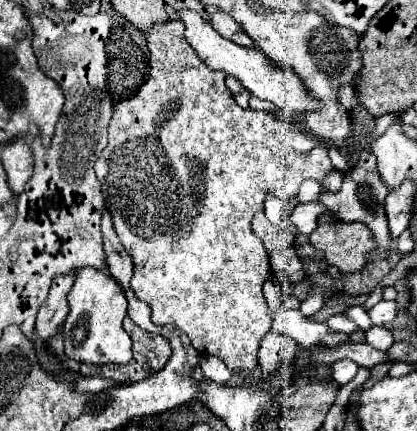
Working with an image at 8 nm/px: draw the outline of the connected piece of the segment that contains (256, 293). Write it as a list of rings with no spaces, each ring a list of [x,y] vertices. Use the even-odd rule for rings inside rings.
[[[181,20],[155,24],[153,30],[149,32],[147,40],[149,40],[149,52],[151,52],[151,76],[141,86],[141,94],[137,94],[137,96],[133,96],[129,100],[123,100],[123,102],[119,102],[115,106],[113,118],[111,118],[111,124],[109,124],[109,142],[103,148],[103,152],[101,152],[101,156],[99,156],[97,164],[95,164],[95,172],[97,172],[99,180],[101,180],[103,196],[105,196],[105,208],[113,216],[115,232],[117,232],[119,240],[123,242],[125,250],[129,252],[129,256],[133,258],[133,264],[135,264],[135,268],[133,268],[135,274],[131,278],[131,288],[133,288],[133,292],[135,292],[135,296],[139,300],[149,304],[153,324],[157,324],[157,326],[171,324],[173,328],[185,332],[189,336],[193,348],[199,350],[199,354],[221,358],[229,366],[229,370],[239,368],[239,370],[253,372],[255,366],[257,366],[259,340],[271,328],[269,308],[267,308],[267,302],[263,298],[263,282],[271,276],[271,266],[269,266],[269,254],[263,248],[261,238],[257,238],[253,234],[253,230],[251,230],[251,220],[253,220],[253,216],[257,212],[263,212],[263,202],[265,202],[265,198],[269,194],[273,194],[273,196],[277,196],[281,200],[289,200],[291,196],[295,196],[299,192],[299,186],[307,178],[315,180],[319,184],[321,192],[329,192],[329,188],[325,186],[325,178],[335,168],[333,168],[331,158],[329,158],[329,154],[327,154],[327,150],[323,146],[317,146],[307,154],[295,152],[293,144],[291,144],[291,124],[289,122],[283,122],[283,120],[279,120],[277,116],[273,116],[269,112],[253,112],[253,110],[239,108],[235,104],[231,92],[225,88],[225,74],[209,70],[205,66],[205,62],[201,62],[199,56],[193,54],[193,48],[187,44],[183,32],[185,30],[183,30]]]

